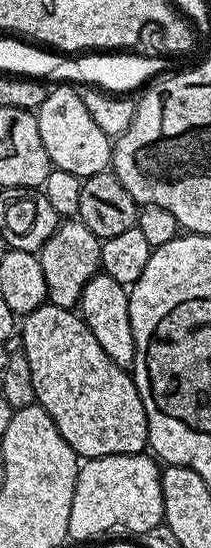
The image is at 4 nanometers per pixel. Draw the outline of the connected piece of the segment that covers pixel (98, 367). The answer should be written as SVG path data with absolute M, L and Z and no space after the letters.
M46 301L39 309L24 316L19 327L19 339L20 335L19 347L25 352L27 365L31 365L31 381L35 385L37 402L47 409L63 441L71 445L77 456L86 460L108 455L139 455L149 447L147 413L132 374L126 368L115 365L115 361L103 353L99 341L95 341L95 333L87 329L85 320L76 310Z

